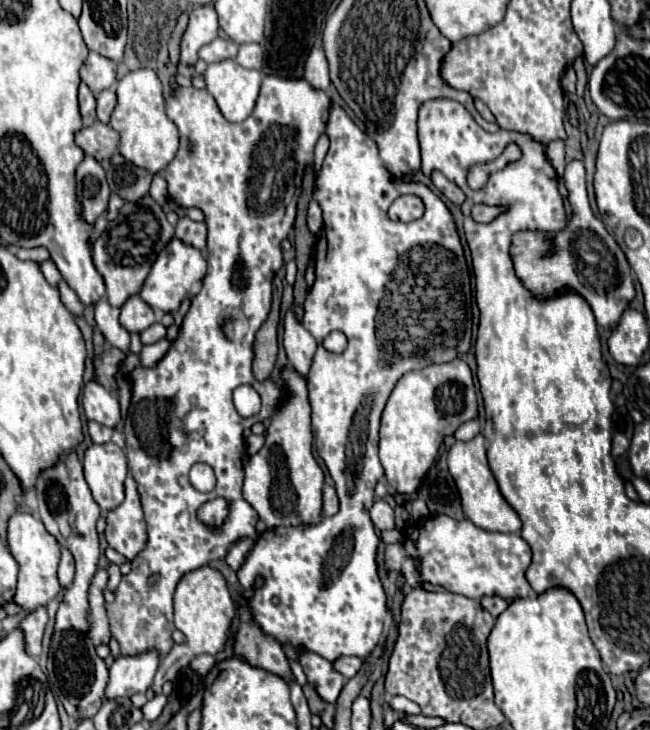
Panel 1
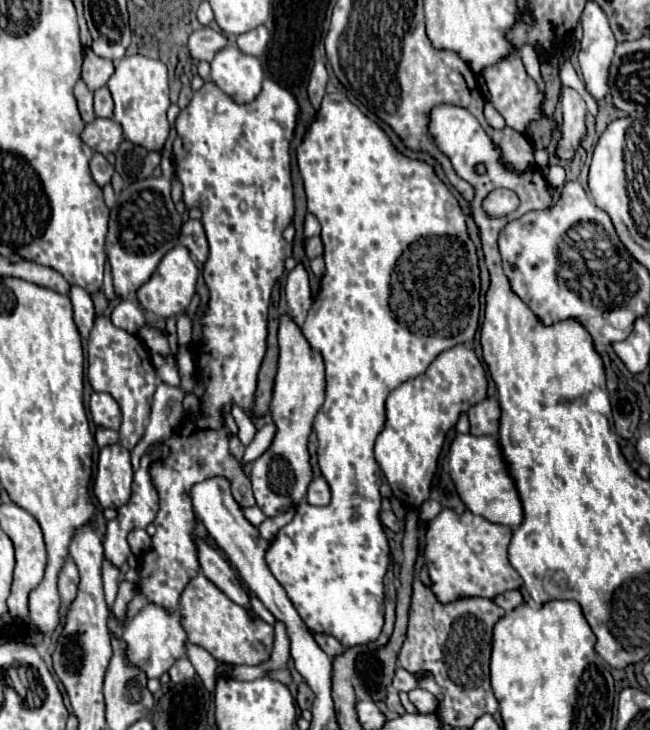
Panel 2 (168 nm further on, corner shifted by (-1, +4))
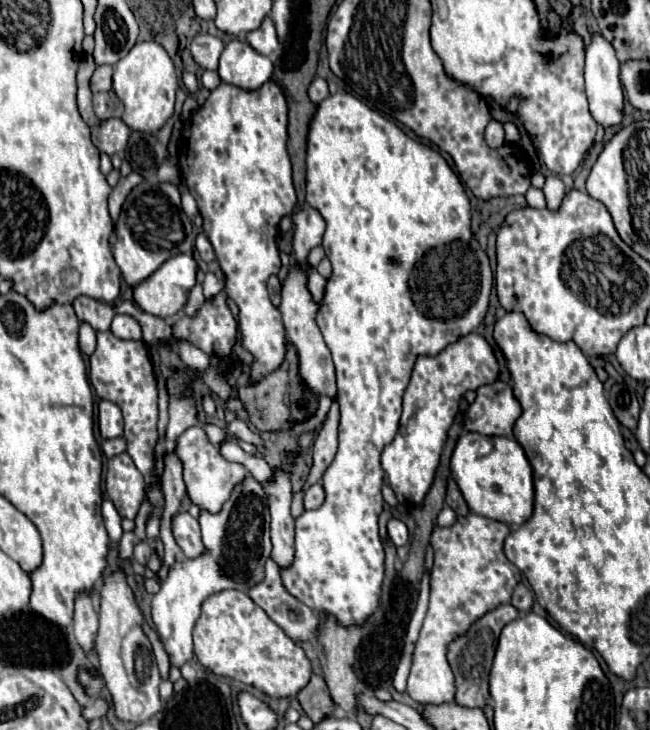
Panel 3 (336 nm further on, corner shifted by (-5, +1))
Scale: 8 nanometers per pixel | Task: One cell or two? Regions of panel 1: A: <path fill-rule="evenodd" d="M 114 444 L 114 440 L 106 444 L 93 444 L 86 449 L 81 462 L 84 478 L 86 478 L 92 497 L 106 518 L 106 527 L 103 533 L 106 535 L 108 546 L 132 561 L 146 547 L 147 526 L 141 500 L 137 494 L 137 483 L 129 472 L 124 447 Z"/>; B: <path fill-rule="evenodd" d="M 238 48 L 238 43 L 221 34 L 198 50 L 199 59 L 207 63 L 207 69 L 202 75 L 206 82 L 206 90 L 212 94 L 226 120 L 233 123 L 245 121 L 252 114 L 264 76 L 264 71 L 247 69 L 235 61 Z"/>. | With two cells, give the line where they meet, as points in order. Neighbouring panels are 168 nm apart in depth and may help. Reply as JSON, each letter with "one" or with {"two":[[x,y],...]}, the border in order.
{"A":{"two":[[129,472],[124,479],[123,499],[119,504],[102,513]]},"B":{"two":[[234,59],[225,58],[207,64]]}}

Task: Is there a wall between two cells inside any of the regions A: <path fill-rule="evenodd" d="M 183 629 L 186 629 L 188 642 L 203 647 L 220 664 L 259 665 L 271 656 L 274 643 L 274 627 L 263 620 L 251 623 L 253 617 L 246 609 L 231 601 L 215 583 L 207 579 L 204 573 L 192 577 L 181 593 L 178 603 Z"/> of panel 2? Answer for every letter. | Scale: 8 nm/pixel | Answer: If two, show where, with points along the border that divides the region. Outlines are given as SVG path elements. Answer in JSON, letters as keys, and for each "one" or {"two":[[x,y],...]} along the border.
{"A":"one"}

